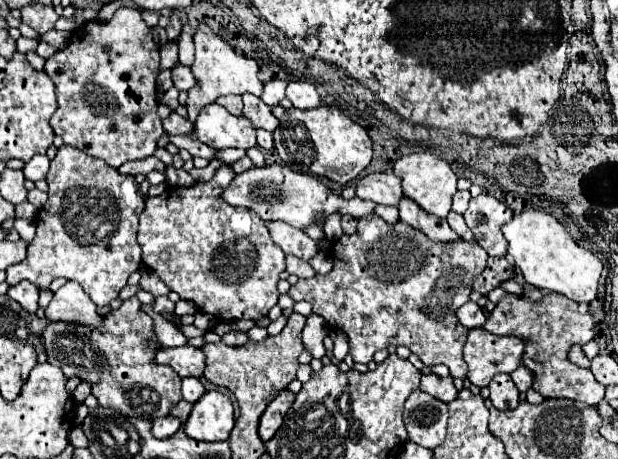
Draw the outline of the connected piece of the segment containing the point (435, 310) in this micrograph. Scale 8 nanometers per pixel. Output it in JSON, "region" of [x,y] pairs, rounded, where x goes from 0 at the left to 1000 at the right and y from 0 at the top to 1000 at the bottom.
{"region":[[[589,471],[579,484],[579,501],[566,514],[553,514],[537,532],[537,588],[531,597],[511,597],[498,610],[482,610],[479,623],[466,632],[472,654],[495,654],[505,662],[508,684],[521,688],[534,715],[547,715],[563,732],[566,771],[573,789],[595,793],[612,763],[628,754],[657,754],[673,771],[689,797],[722,793],[731,824],[754,824],[754,789],[748,780],[748,754],[754,745],[757,719],[741,702],[738,675],[761,654],[764,614],[780,597],[790,553],[764,527],[738,532],[702,532],[657,484],[625,488],[615,471]]]}

